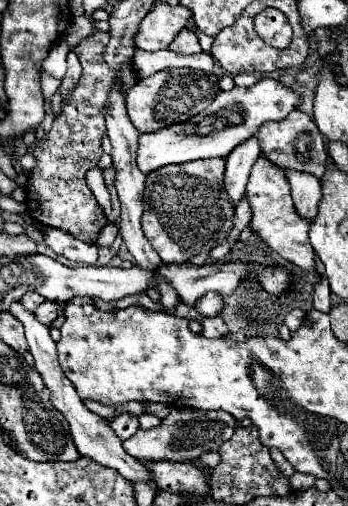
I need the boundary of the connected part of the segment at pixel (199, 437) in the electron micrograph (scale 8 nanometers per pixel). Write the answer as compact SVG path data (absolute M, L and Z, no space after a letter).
M174 408L160 426L152 430L138 430L132 438L124 440L124 450L144 462L190 462L204 452L216 452L234 434L236 420L228 412L196 410L196 408Z

